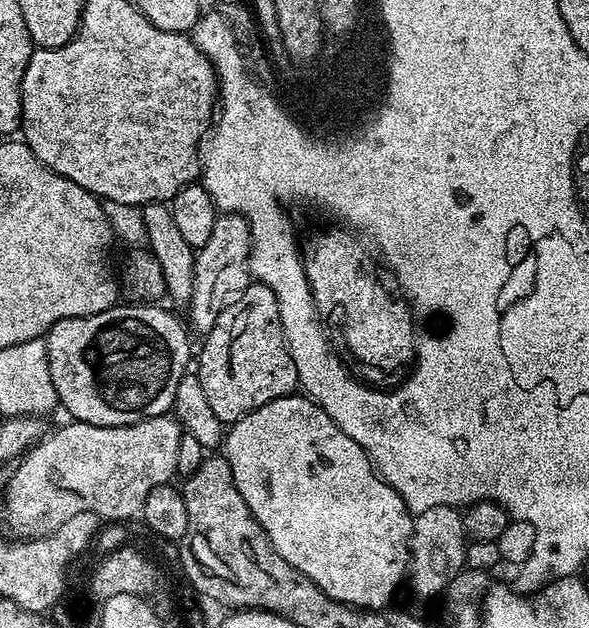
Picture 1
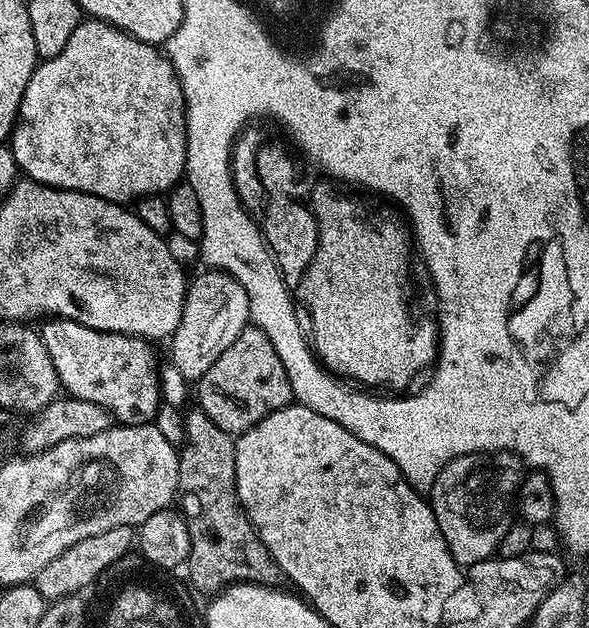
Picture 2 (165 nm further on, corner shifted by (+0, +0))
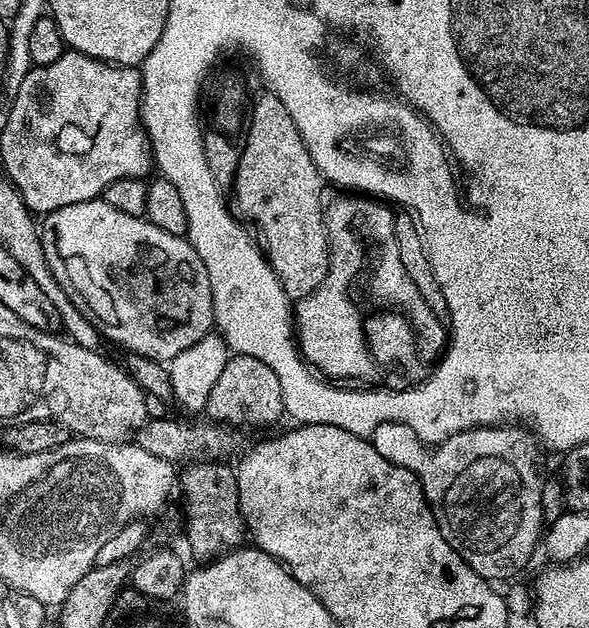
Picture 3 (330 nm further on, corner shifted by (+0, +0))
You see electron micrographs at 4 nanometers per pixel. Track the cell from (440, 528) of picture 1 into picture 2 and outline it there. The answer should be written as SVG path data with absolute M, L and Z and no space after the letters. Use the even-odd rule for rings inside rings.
M475 452L455 456L436 475L436 481L430 489L430 503L434 510L434 518L438 522L438 530L442 530L442 538L446 538L446 546L457 564L469 566L497 555L510 523L508 515L513 515L514 512L516 490L525 475L525 465L514 452Z

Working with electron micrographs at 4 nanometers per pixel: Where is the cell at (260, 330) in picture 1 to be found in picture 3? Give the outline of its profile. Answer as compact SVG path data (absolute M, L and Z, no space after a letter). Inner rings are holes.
M229 355L226 370L222 370L214 390L210 390L207 419L241 430L240 428L264 428L284 415L282 386L278 382L278 374L274 374L274 370L266 366L266 362L258 362L258 358L253 356Z

